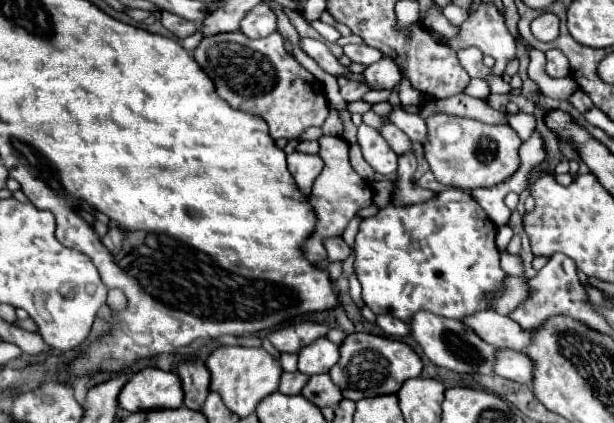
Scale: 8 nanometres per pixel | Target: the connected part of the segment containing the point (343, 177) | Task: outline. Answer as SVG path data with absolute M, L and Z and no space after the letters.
M322 135L318 139L318 143L320 143L318 153L324 159L324 169L316 177L316 181L312 185L312 193L310 193L310 205L314 207L316 215L318 215L318 223L316 223L314 235L304 245L306 257L314 263L320 263L326 259L326 249L322 245L322 239L342 235L342 231L346 229L350 219L360 209L364 209L372 203L372 185L352 169L350 161L348 161L348 143L342 137L328 137L328 135Z

